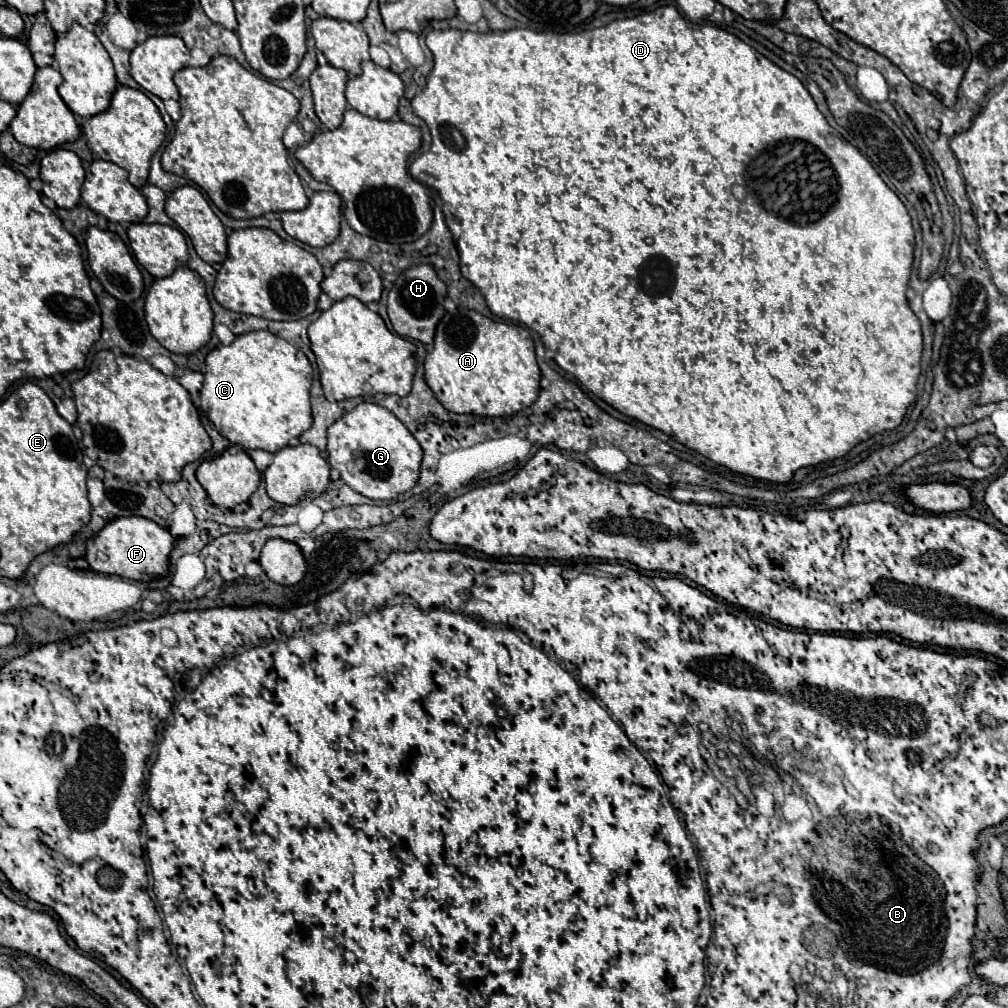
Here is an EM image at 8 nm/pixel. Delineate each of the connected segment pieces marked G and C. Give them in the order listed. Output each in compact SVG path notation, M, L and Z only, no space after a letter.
M362 402L328 428L328 462L354 492L372 500L392 500L416 484L422 448L390 410Z
M256 330L206 356L200 408L232 444L276 452L312 426L310 386L312 366L306 354L268 330Z

